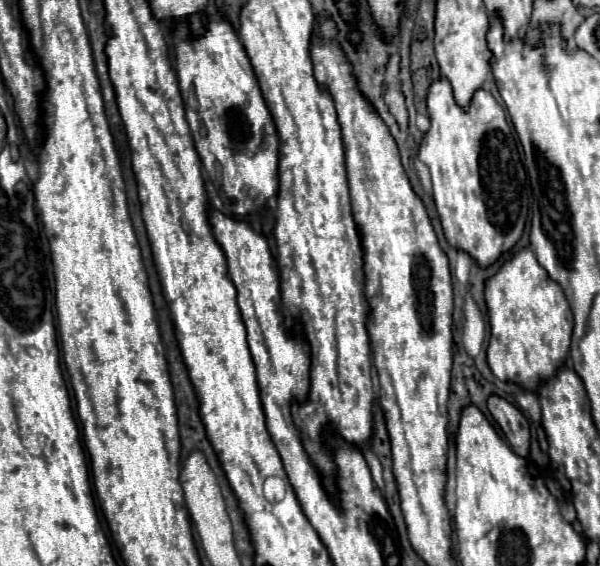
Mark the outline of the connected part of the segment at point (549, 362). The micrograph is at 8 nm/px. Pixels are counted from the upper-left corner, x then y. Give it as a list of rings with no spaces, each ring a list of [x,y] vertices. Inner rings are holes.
[[[531,248],[505,260],[497,274],[485,280],[485,304],[491,326],[487,362],[499,380],[535,390],[541,380],[553,376],[563,364],[573,332],[573,314],[563,288],[539,266]]]

